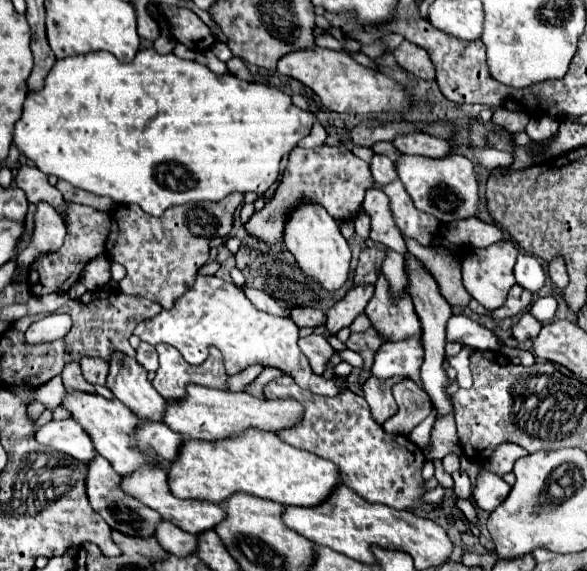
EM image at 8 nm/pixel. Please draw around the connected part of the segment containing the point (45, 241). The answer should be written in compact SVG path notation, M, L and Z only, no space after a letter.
M41 202L35 212L35 230L29 246L17 256L17 266L29 268L35 258L41 254L55 252L63 246L65 240L65 222L63 218L47 204Z

